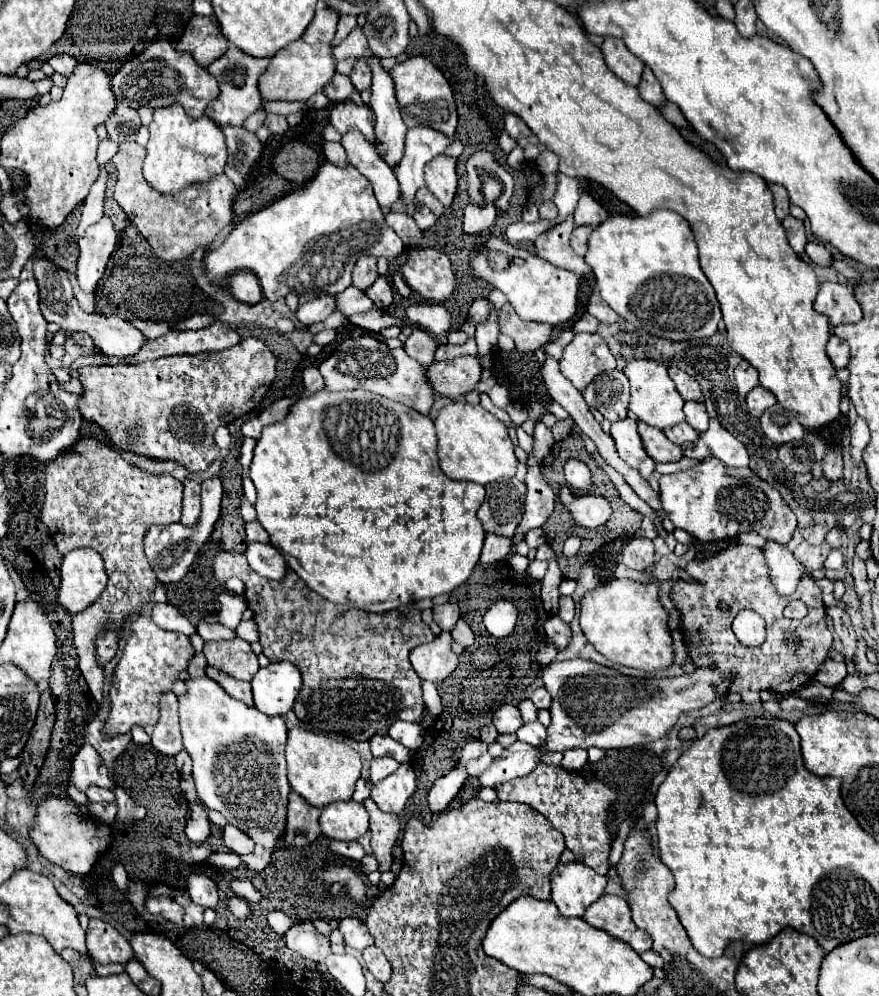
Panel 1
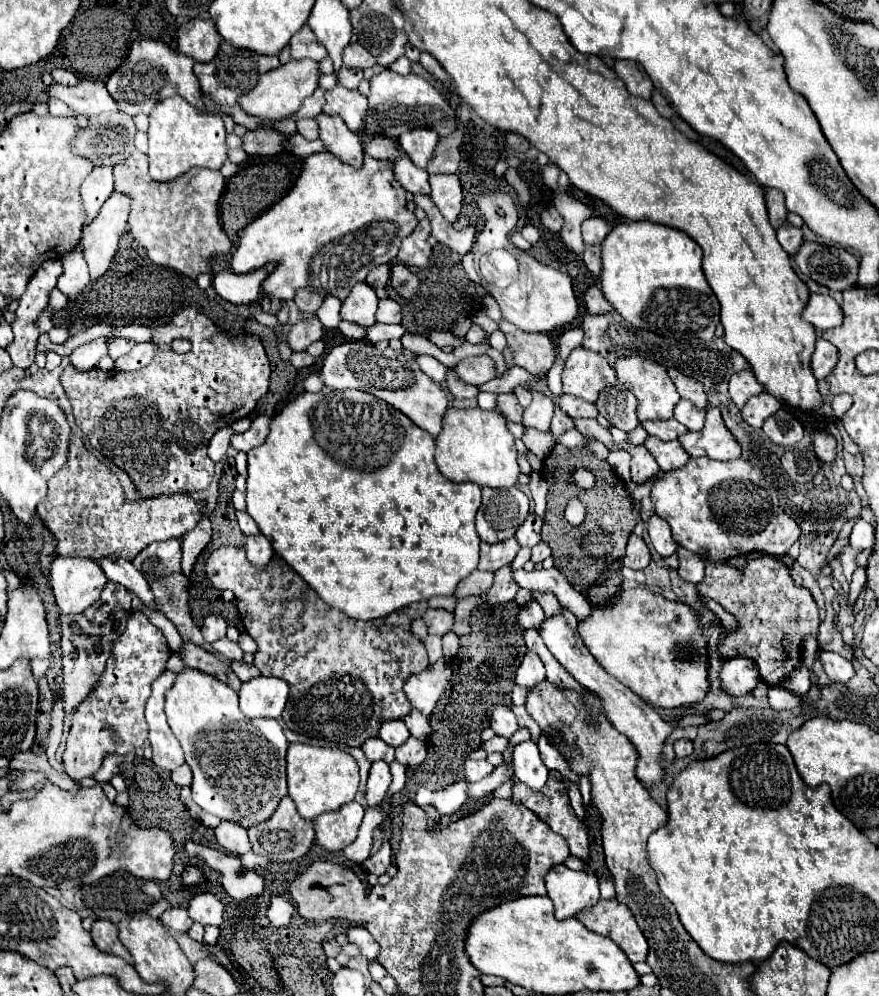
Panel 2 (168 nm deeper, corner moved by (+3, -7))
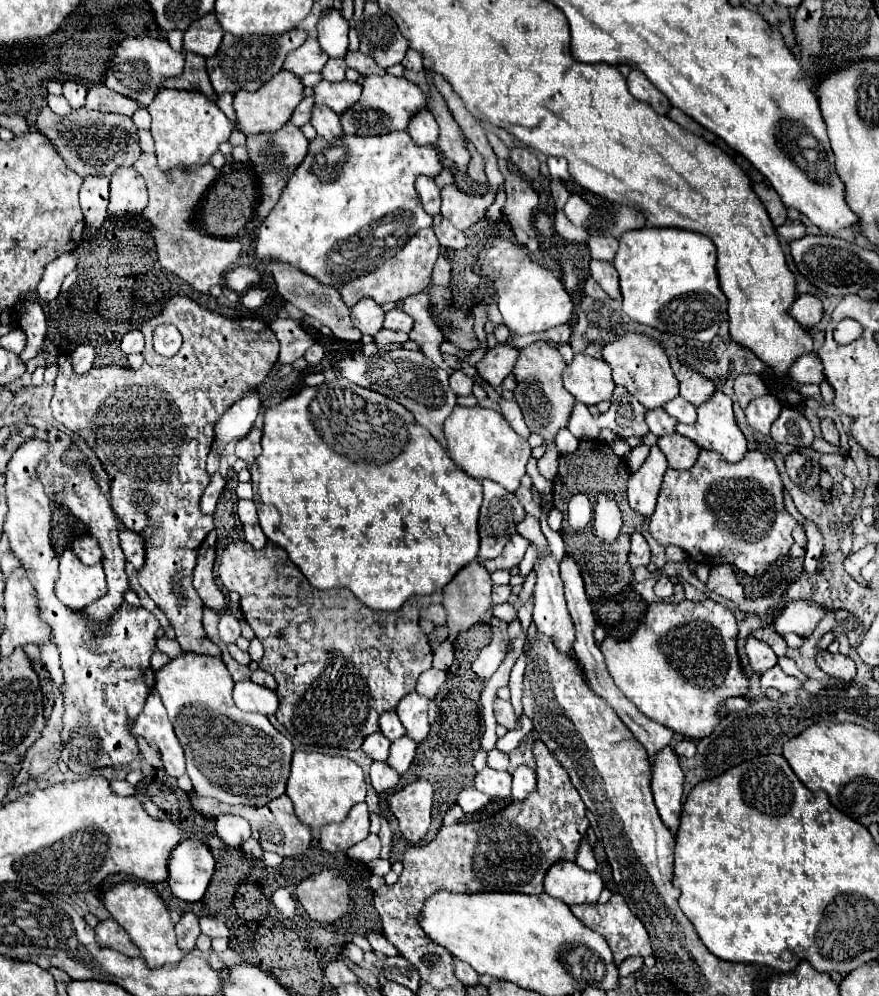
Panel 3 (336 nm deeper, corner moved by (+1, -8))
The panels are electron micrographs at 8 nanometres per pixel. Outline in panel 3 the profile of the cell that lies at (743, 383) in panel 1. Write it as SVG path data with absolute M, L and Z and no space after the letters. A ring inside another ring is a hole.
M739 375L735 379L733 389L735 389L735 395L737 395L737 401L739 401L741 409L745 409L751 399L767 395L767 387L757 375Z

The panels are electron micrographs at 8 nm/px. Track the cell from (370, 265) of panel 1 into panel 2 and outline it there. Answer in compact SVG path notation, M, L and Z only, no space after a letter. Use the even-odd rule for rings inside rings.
M367 282L355 284L351 294L343 300L341 318L361 324L361 326L373 326L375 324L375 310L377 310L377 294Z

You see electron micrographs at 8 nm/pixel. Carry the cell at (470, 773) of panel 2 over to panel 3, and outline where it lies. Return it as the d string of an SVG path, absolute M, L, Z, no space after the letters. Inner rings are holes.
M485 767L481 773L477 773L475 787L489 797L505 799L511 793L511 775L507 771L495 771Z

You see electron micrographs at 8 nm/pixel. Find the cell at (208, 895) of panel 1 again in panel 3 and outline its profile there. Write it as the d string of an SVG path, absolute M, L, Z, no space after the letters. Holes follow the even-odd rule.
M201 917L199 923L201 923L201 933L209 935L211 939L213 937L229 937L231 935L229 929L225 927L225 923L221 919L217 919L217 917Z

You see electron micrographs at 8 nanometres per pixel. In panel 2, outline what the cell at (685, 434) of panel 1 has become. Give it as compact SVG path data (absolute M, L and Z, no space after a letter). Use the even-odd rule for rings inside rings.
M675 418L673 420L665 420L665 422L641 422L641 426L651 434L657 436L663 442L669 440L677 440L681 434L687 432L687 428L683 424L679 424Z

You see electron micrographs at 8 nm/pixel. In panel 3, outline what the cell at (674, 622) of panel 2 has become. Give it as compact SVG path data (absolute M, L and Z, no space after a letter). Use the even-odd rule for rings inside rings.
M711 599L707 601L681 601L681 603L651 603L645 619L627 641L607 637L601 645L607 669L621 689L621 693L633 701L641 713L651 721L669 727L673 733L681 733L689 739L707 737L719 719L727 715L725 701L729 697L745 697L749 693L747 675L737 655L739 627L735 613Z

